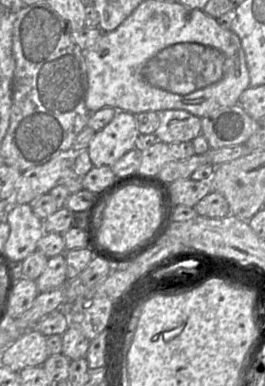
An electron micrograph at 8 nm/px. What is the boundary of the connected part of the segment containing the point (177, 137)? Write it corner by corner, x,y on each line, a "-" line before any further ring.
181,109
157,112
159,126
154,132
159,141
167,144
192,141
201,134
201,118

